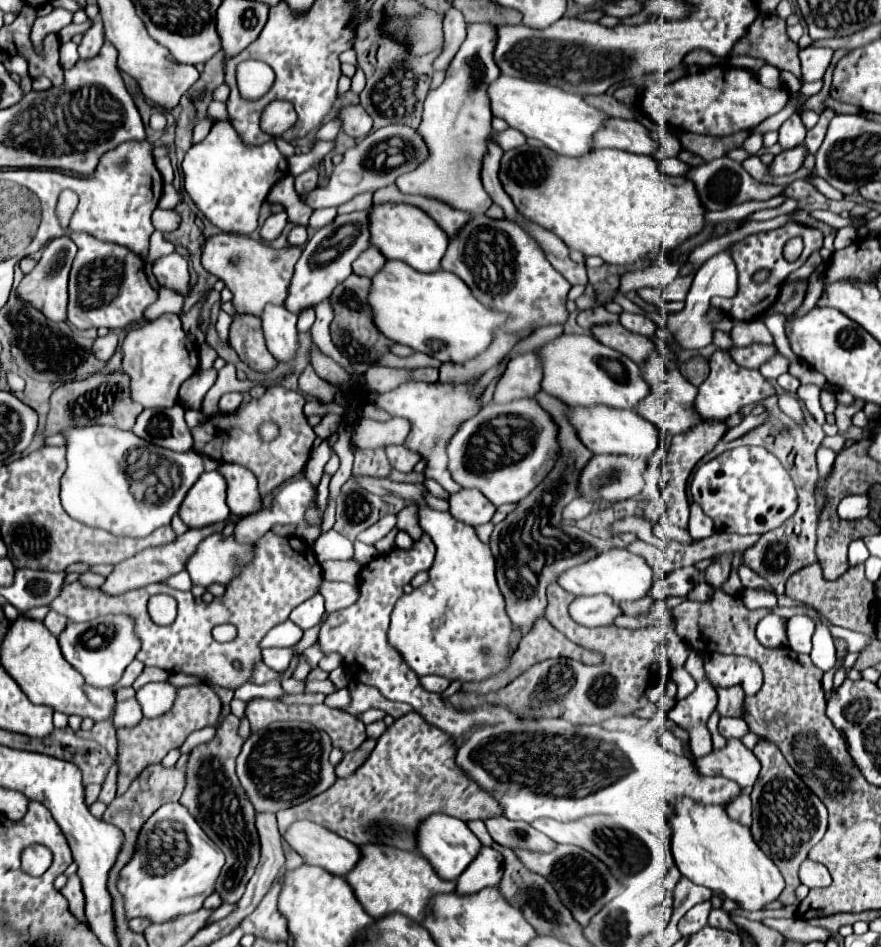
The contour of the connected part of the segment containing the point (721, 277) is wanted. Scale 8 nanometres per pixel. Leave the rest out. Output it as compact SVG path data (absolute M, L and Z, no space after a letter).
M725 250L713 258L709 258L701 268L699 272L695 274L693 278L693 284L689 288L689 294L687 294L687 300L685 300L685 308L681 312L675 312L675 314L667 314L667 328L669 332L673 334L675 342L685 348L685 350L699 350L699 348L705 348L711 344L711 338L713 338L713 330L718 329L719 325L728 325L728 332L734 326L734 320L731 317L725 317L723 320L714 322L707 318L707 312L711 310L711 304L709 300L713 296L723 296L723 298L731 298L733 294L737 292L737 270L733 266L733 260L731 260L731 252Z

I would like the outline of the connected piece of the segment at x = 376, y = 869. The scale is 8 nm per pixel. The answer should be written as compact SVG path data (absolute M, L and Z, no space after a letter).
M359 846L363 852L361 864L357 864L345 880L355 892L355 898L361 902L363 910L381 918L389 912L401 912L407 918L421 922L425 918L425 906L433 894L445 894L455 890L455 882L443 880L435 874L431 864L421 854L405 854L405 850L393 850L393 846Z

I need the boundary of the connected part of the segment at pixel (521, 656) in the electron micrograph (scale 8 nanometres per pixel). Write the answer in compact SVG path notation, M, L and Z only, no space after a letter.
M541 618L541 620L537 620L537 626L533 626L533 630L531 630L527 636L521 638L519 648L517 648L515 654L513 654L513 664L511 664L505 672L501 672L501 674L497 674L497 676L485 680L485 682L479 682L479 684L463 684L463 686L461 686L461 692L475 692L475 694L495 692L495 690L507 686L513 678L521 676L521 674L523 674L527 668L531 668L533 664L537 664L537 662L541 662L541 660L547 660L547 658L571 658L571 660L581 660L581 662L585 662L585 664L597 664L597 662L601 662L601 656L599 656L597 652L585 650L585 648L569 642L559 630L555 630L545 618Z

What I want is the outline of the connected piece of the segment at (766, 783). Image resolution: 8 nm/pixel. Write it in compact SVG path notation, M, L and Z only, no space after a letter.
M759 740L757 748L753 750L761 762L761 774L753 786L751 800L753 800L753 826L751 834L757 846L773 858L775 866L779 866L785 878L785 890L781 892L779 902L783 906L797 904L795 888L799 882L799 866L807 858L809 850L823 838L827 830L827 808L803 782L801 778L787 766L779 748L767 740Z

